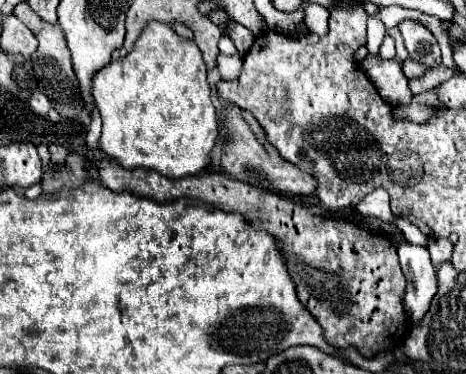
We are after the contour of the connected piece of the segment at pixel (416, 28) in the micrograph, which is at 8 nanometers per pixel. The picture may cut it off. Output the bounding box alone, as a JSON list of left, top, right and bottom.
[400,20,442,66]

